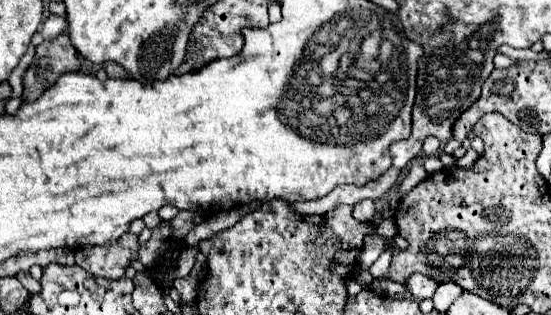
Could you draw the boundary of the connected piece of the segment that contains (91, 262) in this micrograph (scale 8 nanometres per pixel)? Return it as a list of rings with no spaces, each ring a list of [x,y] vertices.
[[[124,233],[118,241],[110,245],[76,249],[76,265],[84,267],[92,275],[120,279],[130,261],[136,259],[136,251],[138,251],[138,235]]]

